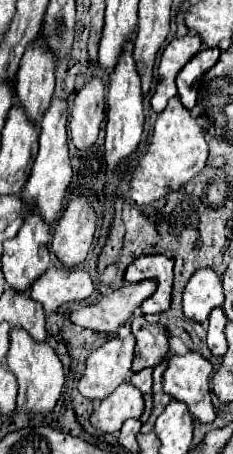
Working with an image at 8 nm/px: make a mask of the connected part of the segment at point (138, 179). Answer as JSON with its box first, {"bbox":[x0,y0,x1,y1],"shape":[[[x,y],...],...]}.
{"bbox":[130,97,208,205],"shape":[[[172,97],[168,101],[168,107],[156,119],[154,137],[146,155],[140,159],[138,167],[134,169],[130,183],[132,187],[130,201],[136,205],[148,205],[168,195],[170,191],[178,191],[182,185],[186,185],[206,167],[206,161],[208,161],[208,143],[202,127],[182,105],[180,97]]]}

